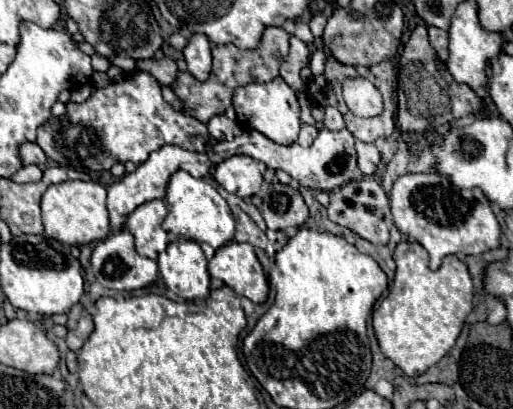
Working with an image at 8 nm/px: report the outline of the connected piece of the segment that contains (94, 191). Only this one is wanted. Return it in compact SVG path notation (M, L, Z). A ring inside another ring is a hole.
M67 180L49 186L41 198L45 236L71 246L83 246L107 238L111 234L111 228L109 228L109 212L105 206L105 196L107 192L99 182Z

